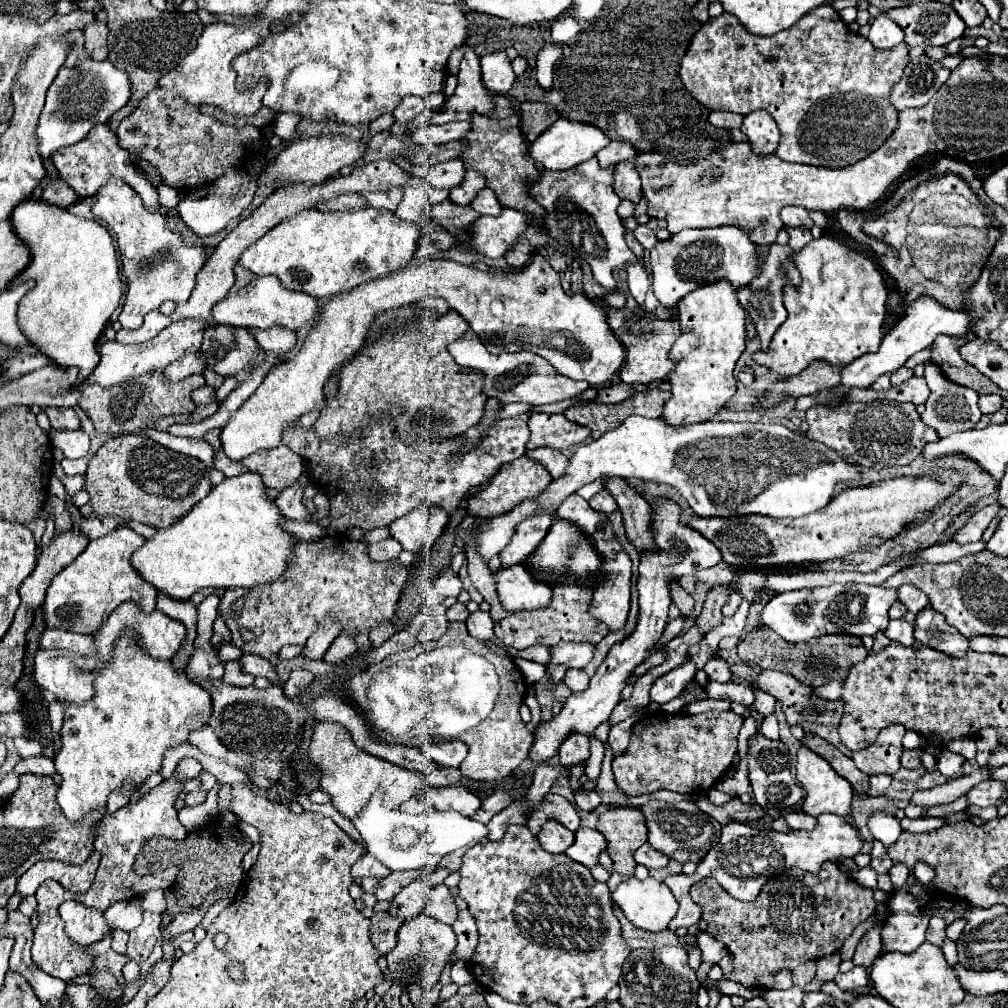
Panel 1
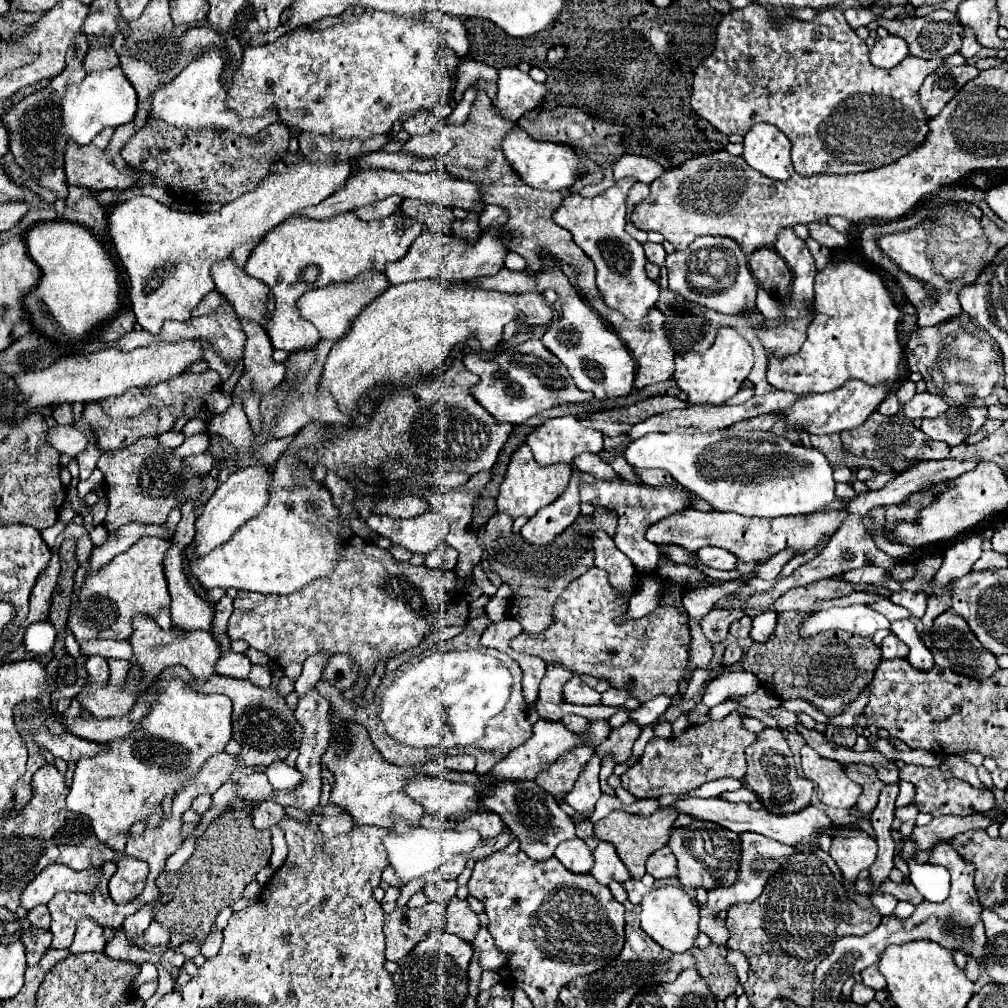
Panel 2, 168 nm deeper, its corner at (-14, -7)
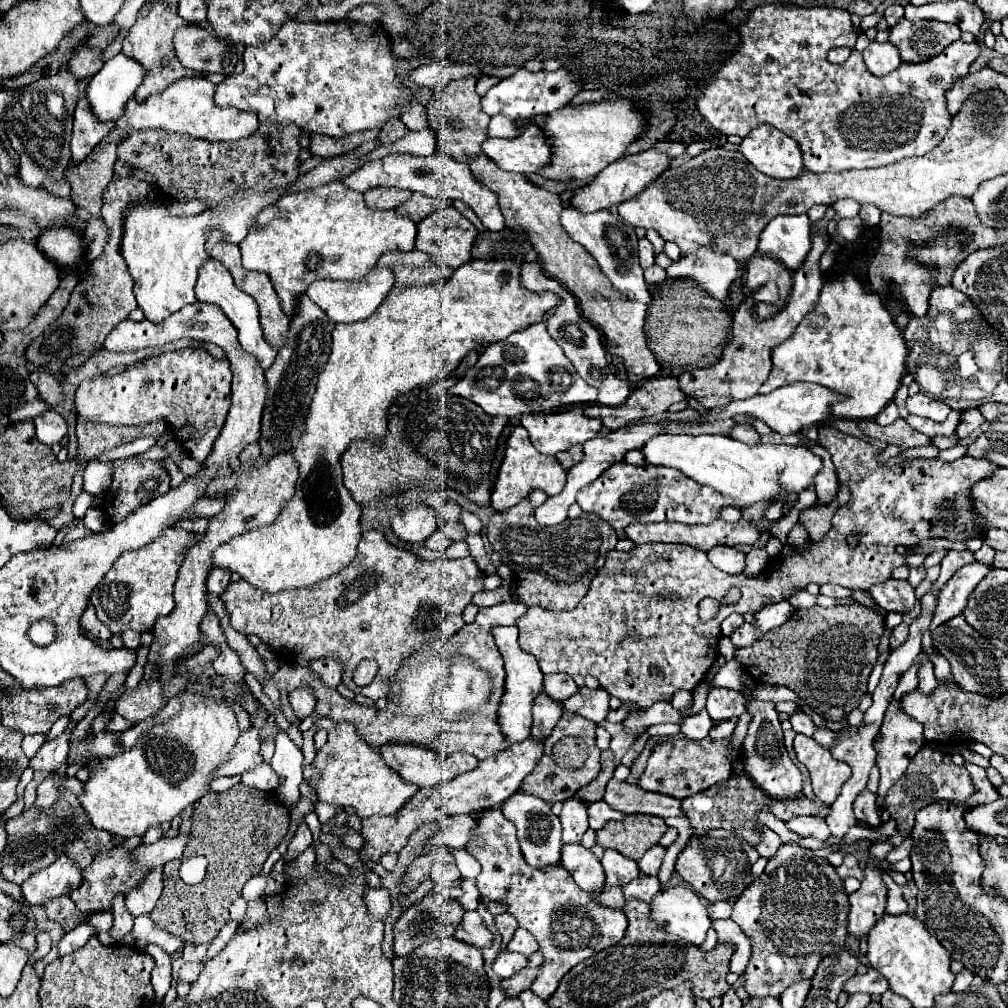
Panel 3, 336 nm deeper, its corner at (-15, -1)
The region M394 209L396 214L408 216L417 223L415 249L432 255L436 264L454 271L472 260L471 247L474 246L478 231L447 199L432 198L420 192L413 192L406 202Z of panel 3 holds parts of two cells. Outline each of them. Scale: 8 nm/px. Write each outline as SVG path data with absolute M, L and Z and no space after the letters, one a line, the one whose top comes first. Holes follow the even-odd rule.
M413 192L406 202L403 202L403 204L394 209L396 214L408 216L411 220L419 223L423 218L426 218L428 214L450 206L450 204L451 202L447 199L432 198L420 194L420 192Z
M450 206L435 210L417 223L415 249L432 255L432 258L441 266L455 270L459 266L472 260L471 247L474 246L478 231L467 217Z

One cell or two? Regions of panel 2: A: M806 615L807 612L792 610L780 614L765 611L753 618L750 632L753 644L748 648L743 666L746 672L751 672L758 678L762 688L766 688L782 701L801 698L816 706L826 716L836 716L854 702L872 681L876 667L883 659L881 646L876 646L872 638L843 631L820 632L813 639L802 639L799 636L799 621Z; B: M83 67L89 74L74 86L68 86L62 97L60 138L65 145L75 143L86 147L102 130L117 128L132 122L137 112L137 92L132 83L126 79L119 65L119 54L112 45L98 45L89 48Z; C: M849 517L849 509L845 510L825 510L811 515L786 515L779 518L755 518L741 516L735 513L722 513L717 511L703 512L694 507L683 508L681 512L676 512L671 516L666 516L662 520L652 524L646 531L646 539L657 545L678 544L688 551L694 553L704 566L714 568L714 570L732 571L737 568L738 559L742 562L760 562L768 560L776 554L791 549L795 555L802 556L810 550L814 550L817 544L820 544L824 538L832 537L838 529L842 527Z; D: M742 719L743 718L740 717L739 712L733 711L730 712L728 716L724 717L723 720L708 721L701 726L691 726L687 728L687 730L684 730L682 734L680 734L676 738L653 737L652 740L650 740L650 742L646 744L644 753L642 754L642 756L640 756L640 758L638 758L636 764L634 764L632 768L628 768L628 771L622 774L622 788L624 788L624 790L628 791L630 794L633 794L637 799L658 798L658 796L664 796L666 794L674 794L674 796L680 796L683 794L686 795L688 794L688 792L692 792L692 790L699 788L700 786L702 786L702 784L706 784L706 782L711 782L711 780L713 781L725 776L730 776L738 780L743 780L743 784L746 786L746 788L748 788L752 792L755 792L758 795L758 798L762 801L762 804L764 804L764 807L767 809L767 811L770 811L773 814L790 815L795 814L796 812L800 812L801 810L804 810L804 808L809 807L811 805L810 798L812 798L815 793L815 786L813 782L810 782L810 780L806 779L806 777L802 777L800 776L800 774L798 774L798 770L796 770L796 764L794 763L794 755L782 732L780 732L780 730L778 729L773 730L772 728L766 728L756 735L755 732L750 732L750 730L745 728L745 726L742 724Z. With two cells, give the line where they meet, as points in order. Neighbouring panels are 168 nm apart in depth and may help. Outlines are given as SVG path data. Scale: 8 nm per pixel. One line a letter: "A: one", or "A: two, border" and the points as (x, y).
A: two, border (778, 614), (775, 626), (768, 637), (762, 642), (753, 642)
B: two, border (118, 65), (103, 69), (88, 72)
C: two, border (694, 553), (704, 545), (713, 545), (730, 551), (738, 558)
D: two, border (757, 735), (755, 740), (744, 751), (747, 769), (743, 779)

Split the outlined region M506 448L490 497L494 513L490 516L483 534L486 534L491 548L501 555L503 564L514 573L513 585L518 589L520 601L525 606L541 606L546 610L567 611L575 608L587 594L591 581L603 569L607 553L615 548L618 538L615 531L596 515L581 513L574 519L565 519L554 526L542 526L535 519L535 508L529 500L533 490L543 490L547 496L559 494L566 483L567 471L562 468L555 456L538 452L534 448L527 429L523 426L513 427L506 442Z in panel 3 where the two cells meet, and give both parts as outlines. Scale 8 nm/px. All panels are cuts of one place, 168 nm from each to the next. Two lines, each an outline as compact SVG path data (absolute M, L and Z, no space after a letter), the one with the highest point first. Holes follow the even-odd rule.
M523 426L513 427L506 442L506 448L490 497L494 511L503 511L522 502L533 490L543 490L547 496L559 494L566 483L567 471L562 468L555 456L538 452L534 448L527 429Z
M529 495L508 510L495 511L488 520L483 534L486 534L491 548L501 555L503 564L514 573L513 585L518 589L520 601L525 606L541 606L546 610L567 611L575 608L587 594L591 581L603 569L607 553L615 548L618 538L615 531L596 515L581 513L574 519L565 519L554 526L542 526L535 519L535 508Z

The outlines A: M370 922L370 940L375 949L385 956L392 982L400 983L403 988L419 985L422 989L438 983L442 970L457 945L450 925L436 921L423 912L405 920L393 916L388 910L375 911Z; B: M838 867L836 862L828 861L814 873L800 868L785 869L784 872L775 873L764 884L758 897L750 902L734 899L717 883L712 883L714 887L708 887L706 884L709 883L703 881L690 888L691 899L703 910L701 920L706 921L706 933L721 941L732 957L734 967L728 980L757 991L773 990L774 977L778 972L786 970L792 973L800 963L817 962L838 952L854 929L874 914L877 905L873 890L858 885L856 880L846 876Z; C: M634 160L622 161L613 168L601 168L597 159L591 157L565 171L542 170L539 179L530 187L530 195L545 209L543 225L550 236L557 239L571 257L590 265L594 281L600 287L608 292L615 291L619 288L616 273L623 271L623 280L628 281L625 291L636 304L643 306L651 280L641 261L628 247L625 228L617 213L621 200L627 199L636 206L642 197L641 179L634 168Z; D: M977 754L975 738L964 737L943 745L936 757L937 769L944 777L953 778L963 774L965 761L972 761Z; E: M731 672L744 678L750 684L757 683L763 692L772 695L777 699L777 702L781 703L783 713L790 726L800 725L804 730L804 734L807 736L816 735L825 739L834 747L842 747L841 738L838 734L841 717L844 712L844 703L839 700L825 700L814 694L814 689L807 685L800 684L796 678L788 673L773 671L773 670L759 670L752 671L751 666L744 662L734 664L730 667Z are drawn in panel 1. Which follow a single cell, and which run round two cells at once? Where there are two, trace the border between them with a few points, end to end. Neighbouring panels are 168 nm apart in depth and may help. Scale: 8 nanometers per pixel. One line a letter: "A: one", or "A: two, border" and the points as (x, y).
A: two, border (405, 920), (397, 931), (394, 946), (385, 956)
B: one
C: two, border (613, 168), (613, 191), (621, 199)
D: two, border (943, 746), (957, 752), (965, 760)
E: one

